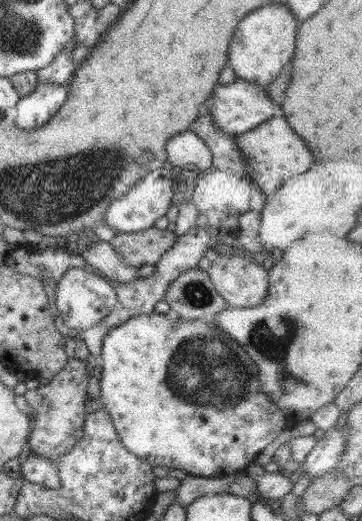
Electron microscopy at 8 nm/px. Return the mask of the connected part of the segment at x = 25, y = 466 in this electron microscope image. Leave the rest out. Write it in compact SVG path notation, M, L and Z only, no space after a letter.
M26 451L21 456L20 470L17 476L23 481L28 481L54 489L60 487L60 478L57 472L57 466L50 463L50 460L40 455L34 455Z

